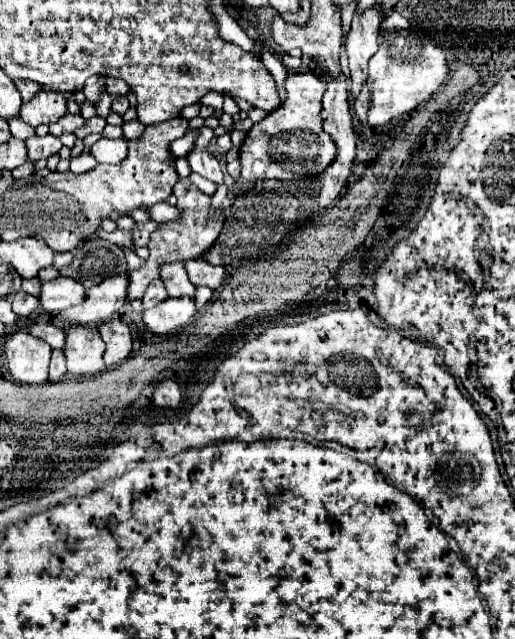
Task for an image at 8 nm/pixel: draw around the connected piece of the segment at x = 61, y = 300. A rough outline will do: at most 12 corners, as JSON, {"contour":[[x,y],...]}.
{"contour":[[59,276],[41,286],[41,308],[59,314],[83,304],[85,286]]}

